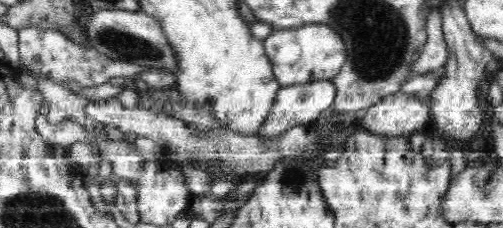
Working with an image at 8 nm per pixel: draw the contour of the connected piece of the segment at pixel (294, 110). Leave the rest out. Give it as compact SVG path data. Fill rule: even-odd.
M321 80L316 82L290 84L281 86L276 92L274 102L266 114L266 120L258 126L258 130L253 134L258 136L264 143L273 143L282 135L285 135L291 128L300 124L311 123L320 116L322 110L326 110L334 102L334 85L332 81Z

